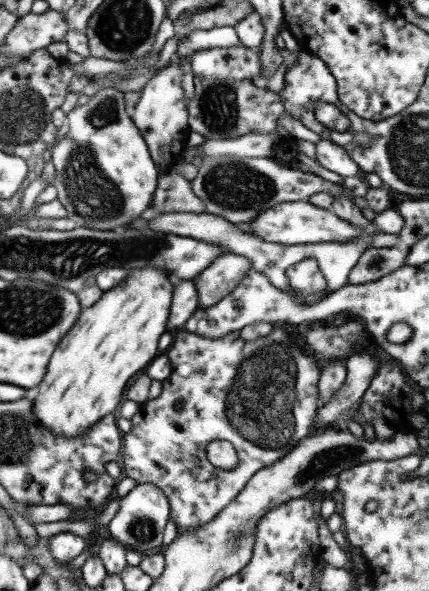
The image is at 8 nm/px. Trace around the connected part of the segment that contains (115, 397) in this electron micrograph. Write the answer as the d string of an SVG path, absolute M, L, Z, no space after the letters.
M157 266L132 268L126 280L108 291L90 308L83 308L76 324L61 338L50 358L48 372L34 398L34 416L50 432L72 438L84 434L94 423L119 407L132 376L141 374L157 357L160 337L167 331L173 288L177 281Z

